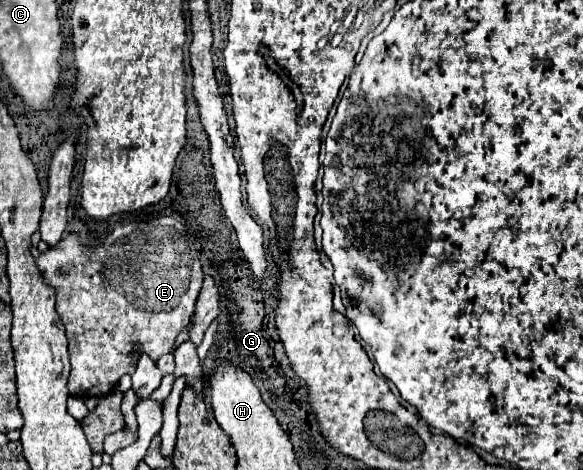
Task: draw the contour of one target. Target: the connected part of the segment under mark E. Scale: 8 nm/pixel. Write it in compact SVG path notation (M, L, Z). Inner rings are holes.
M161 216L161 218L153 218L149 222L129 222L129 224L119 224L107 238L101 246L83 246L77 238L77 234L65 234L63 240L59 240L59 244L55 248L49 248L47 252L43 252L37 260L35 260L43 280L55 288L55 294L57 294L57 302L55 302L55 310L65 326L65 334L67 334L67 340L69 340L69 360L71 360L71 374L69 374L69 394L71 396L79 396L79 398L101 398L105 394L109 394L121 380L123 374L129 374L133 366L133 358L131 358L131 352L147 352L151 360L159 360L163 354L169 354L171 352L171 346L177 338L177 334L187 326L187 320L191 316L191 310L195 306L195 300L197 300L197 294L201 290L201 284L203 284L203 270L201 270L201 262L199 262L199 256L195 252L195 246L191 242L191 238L187 236L185 232L185 226L171 218L171 216Z

